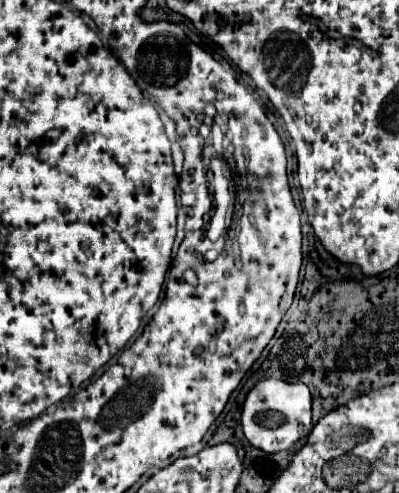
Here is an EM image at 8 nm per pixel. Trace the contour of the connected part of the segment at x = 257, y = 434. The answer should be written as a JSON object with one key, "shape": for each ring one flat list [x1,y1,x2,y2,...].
{"shape":[[273,377,261,379,245,397,241,409,241,427,247,441,265,453,277,453,289,449,313,427,309,387,303,383,287,383]]}

